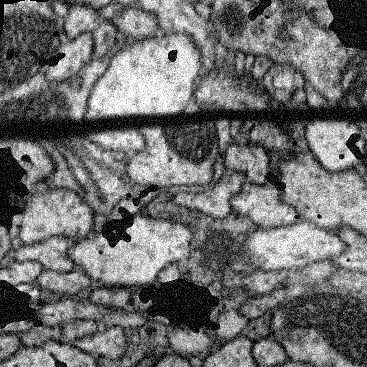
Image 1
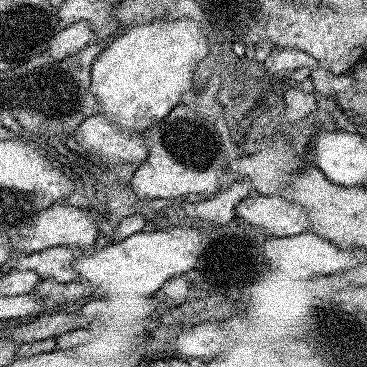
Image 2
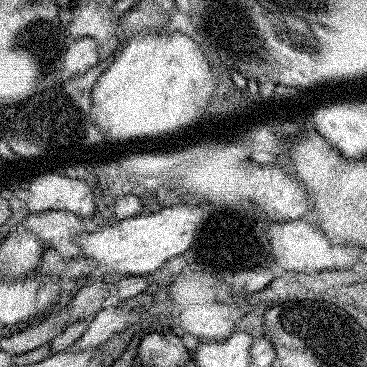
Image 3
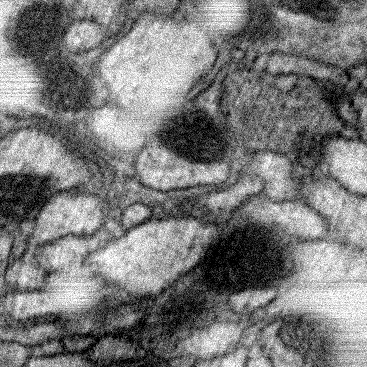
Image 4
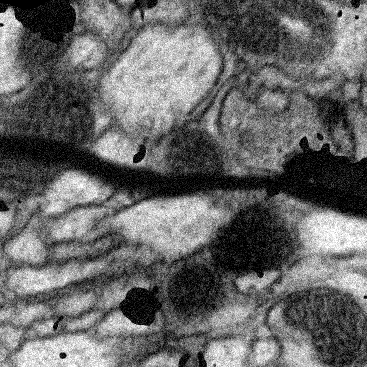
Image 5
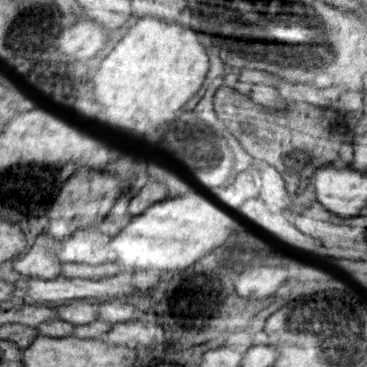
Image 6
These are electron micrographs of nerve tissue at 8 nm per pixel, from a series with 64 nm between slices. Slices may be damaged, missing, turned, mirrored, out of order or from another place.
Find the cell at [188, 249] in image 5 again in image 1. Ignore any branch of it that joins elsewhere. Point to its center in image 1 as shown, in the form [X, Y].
[135, 253]

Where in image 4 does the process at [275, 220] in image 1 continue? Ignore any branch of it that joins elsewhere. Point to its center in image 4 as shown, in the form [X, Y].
[300, 220]

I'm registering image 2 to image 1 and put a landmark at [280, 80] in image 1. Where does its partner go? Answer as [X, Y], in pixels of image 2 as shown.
[282, 60]

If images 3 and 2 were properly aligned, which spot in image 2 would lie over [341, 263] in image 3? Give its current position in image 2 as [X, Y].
[349, 266]

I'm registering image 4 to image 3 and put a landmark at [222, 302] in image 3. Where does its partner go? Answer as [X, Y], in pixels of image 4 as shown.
[223, 321]

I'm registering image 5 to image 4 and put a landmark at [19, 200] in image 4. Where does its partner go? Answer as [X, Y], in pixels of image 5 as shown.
[21, 177]

